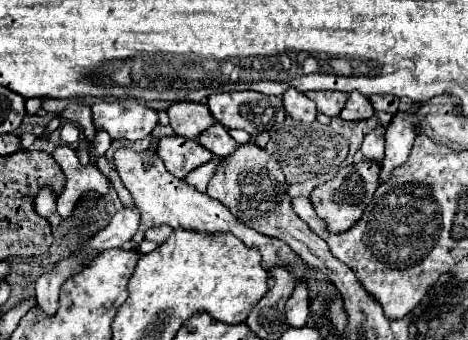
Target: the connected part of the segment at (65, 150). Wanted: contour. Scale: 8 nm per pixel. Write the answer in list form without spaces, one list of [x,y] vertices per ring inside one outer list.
[[[59,143],[53,151],[53,159],[61,165],[61,169],[67,175],[65,193],[61,193],[57,197],[57,213],[63,219],[67,219],[73,213],[73,207],[81,195],[85,195],[89,191],[97,191],[97,193],[105,195],[109,191],[107,177],[97,169],[93,155],[91,155],[91,163],[87,167],[83,167],[79,163],[75,151],[69,145]]]

